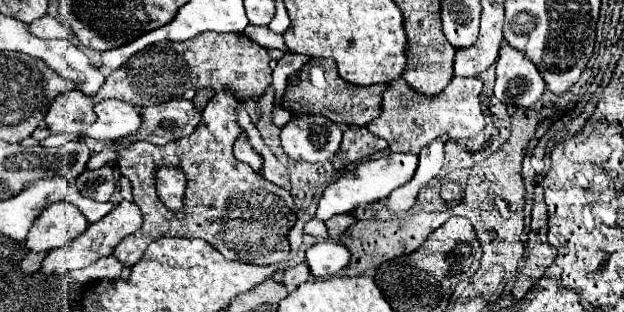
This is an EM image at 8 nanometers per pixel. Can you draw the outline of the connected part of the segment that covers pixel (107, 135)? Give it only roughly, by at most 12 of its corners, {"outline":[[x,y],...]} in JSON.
{"outline":[[107,100],[95,106],[91,138],[119,142],[143,128],[129,104]]}

